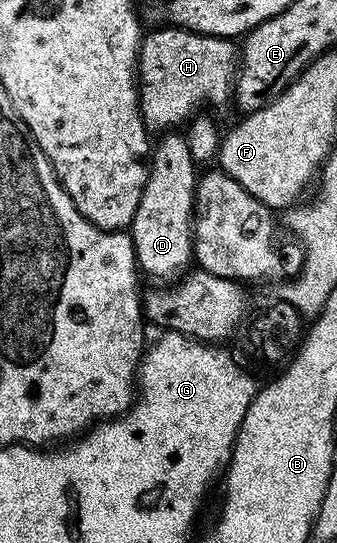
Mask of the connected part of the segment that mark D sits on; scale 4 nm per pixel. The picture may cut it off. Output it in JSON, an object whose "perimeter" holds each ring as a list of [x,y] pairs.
{"perimeter":[[[164,134],[157,140],[160,141],[157,144],[155,141],[150,152],[148,181],[132,219],[130,235],[132,245],[136,248],[136,262],[141,273],[149,272],[152,276],[176,278],[189,267],[187,264],[191,265],[194,260],[192,221],[198,165],[191,157],[190,146],[183,135]]]}

